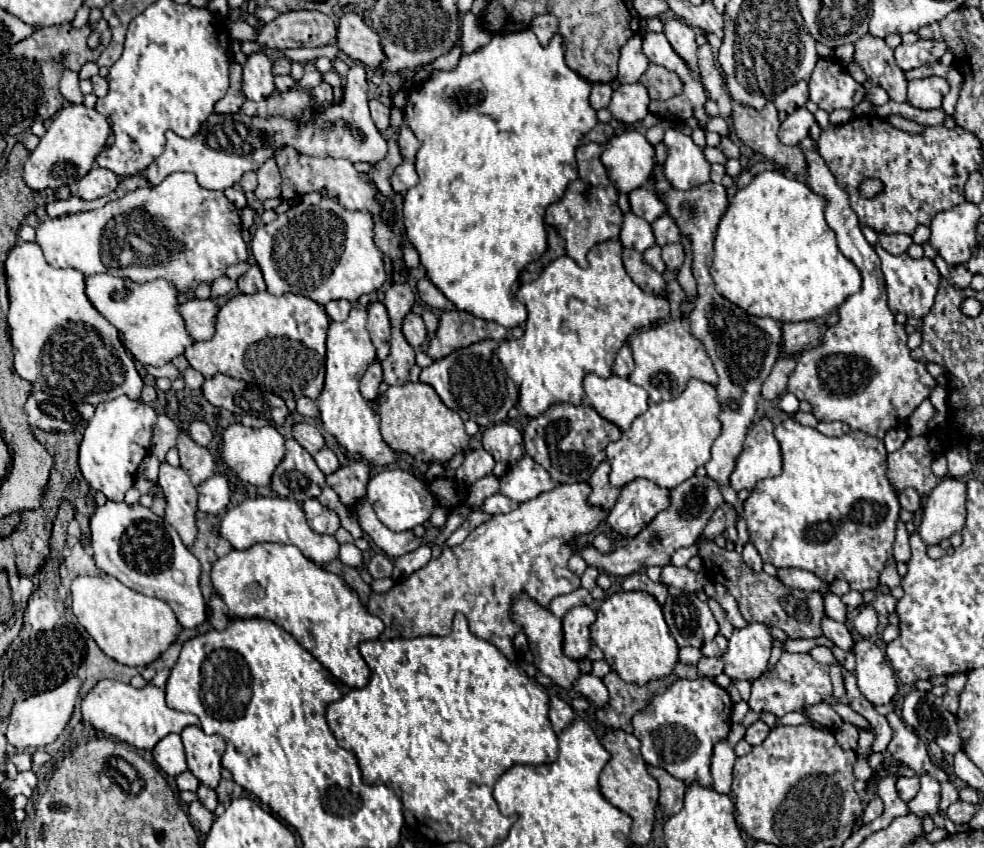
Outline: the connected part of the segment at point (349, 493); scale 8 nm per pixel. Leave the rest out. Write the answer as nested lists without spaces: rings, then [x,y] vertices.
[[[354,459],[348,465],[342,465],[338,471],[334,471],[332,475],[326,477],[328,487],[332,487],[338,493],[340,503],[346,505],[350,511],[362,497],[366,497],[370,469],[372,467],[368,461]]]

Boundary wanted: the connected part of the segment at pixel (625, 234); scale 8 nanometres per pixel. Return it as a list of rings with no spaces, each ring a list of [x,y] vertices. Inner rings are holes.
[[[634,213],[624,215],[620,241],[622,241],[624,247],[632,247],[632,249],[636,249],[640,253],[644,253],[648,247],[656,245],[656,239],[654,239],[650,223],[644,221],[642,217],[634,215]]]

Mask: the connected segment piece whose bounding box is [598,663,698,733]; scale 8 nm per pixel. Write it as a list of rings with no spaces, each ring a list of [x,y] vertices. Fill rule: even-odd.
[[[678,663],[674,673],[670,673],[668,677],[650,681],[646,685],[636,685],[636,683],[626,683],[620,679],[620,675],[616,671],[610,671],[602,681],[610,691],[610,705],[598,709],[598,719],[612,727],[612,729],[622,729],[626,733],[632,733],[632,717],[634,713],[638,713],[640,709],[644,709],[648,705],[648,701],[658,695],[664,693],[668,689],[668,685],[672,685],[674,679],[678,679],[678,671],[684,671],[684,677],[692,679],[698,677],[696,675],[696,667],[692,665],[684,665]]]

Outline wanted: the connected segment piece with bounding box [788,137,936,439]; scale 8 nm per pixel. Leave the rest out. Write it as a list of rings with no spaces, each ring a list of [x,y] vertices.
[[[808,137],[800,145],[806,151],[808,185],[828,199],[826,221],[836,233],[840,251],[860,269],[862,287],[840,305],[840,321],[824,331],[822,341],[804,349],[790,375],[788,391],[800,401],[808,401],[818,421],[846,421],[850,429],[860,429],[882,439],[888,429],[896,429],[898,423],[904,425],[920,401],[928,399],[930,391],[936,387],[936,379],[926,371],[924,363],[910,357],[904,325],[894,321],[894,315],[884,301],[880,259],[876,257],[874,247],[864,239],[858,217],[848,205],[848,195],[838,187],[824,159],[814,149],[814,141]]]

